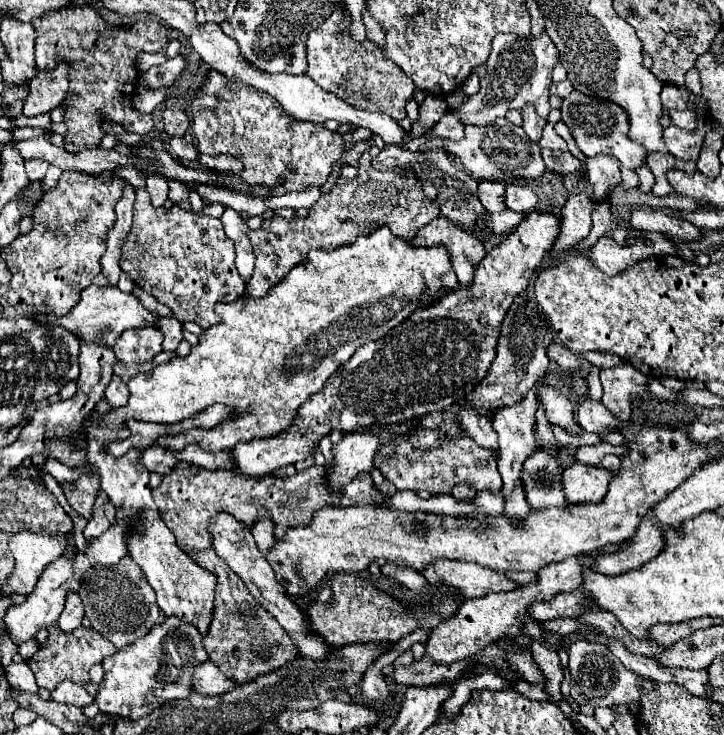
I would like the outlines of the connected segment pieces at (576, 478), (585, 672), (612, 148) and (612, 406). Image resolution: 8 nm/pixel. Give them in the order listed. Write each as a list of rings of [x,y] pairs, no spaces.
[[[575,462],[563,470],[563,492],[567,504],[601,502],[607,494],[607,486],[613,480],[613,472],[601,466],[589,466]]]
[[[577,640],[569,646],[569,672],[571,672],[571,698],[577,700],[577,704],[581,706],[587,704],[591,708],[639,702],[641,690],[645,690],[647,682],[647,678],[627,670],[605,644],[589,640]]]
[[[573,90],[569,96],[563,98],[561,118],[569,126],[575,144],[579,146],[579,150],[587,158],[595,158],[597,154],[605,152],[605,154],[615,156],[621,162],[621,166],[631,168],[631,170],[635,170],[643,164],[645,148],[641,148],[639,144],[633,144],[629,140],[629,136],[627,136],[629,118],[625,116],[625,112],[617,104],[607,102],[607,100],[597,100],[595,96],[587,96],[587,94],[581,94],[581,92]]]
[[[631,364],[605,368],[601,370],[601,384],[603,384],[603,400],[605,408],[617,416],[617,420],[631,418],[631,398],[637,394],[647,392],[645,388],[647,376],[641,374]]]

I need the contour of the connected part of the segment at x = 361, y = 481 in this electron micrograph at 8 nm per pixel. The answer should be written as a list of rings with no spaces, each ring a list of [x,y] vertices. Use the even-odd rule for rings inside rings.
[[[359,474],[351,484],[343,488],[343,496],[351,498],[353,504],[381,504],[383,494],[375,488],[371,474]]]

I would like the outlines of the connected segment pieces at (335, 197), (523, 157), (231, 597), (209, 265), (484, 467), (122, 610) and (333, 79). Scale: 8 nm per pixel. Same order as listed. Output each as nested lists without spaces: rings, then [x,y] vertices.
[[[365,152],[361,156],[359,178],[357,180],[339,178],[337,184],[331,188],[331,192],[323,194],[313,204],[309,216],[291,220],[273,216],[269,220],[263,220],[261,228],[249,232],[249,240],[253,244],[257,260],[255,260],[255,272],[249,280],[247,294],[251,298],[267,296],[269,288],[279,284],[287,276],[287,272],[293,266],[297,266],[301,258],[305,258],[309,250],[333,250],[345,246],[349,242],[355,242],[357,236],[371,234],[383,224],[389,224],[393,234],[411,242],[413,236],[437,216],[439,216],[437,204],[425,198],[421,186],[413,178],[413,172],[373,170],[371,156],[369,152]]]
[[[497,118],[487,126],[467,126],[465,136],[459,142],[446,138],[429,137],[426,148],[445,148],[447,152],[461,158],[463,166],[473,174],[475,180],[537,180],[545,174],[545,162],[541,158],[541,148],[529,140],[521,126],[511,124],[507,118]]]
[[[211,548],[193,550],[187,554],[193,558],[193,562],[197,566],[215,574],[217,582],[219,582],[217,592],[215,592],[217,608],[213,612],[211,628],[209,628],[207,636],[203,638],[203,646],[209,654],[209,660],[213,664],[217,664],[217,668],[225,676],[229,676],[229,680],[233,680],[237,686],[241,686],[249,680],[255,680],[261,674],[281,668],[285,662],[299,656],[297,646],[293,644],[293,640],[285,632],[285,628],[281,628],[281,624],[277,624],[277,620],[273,620],[273,616],[269,616],[269,612],[265,612],[265,608],[261,608],[261,604],[257,604],[257,600],[253,600],[247,586],[241,582],[241,578]]]
[[[147,188],[137,190],[133,214],[131,232],[123,244],[121,270],[139,288],[169,306],[177,320],[197,322],[205,330],[219,324],[221,318],[215,314],[215,304],[233,302],[245,294],[245,284],[235,268],[235,248],[225,236],[221,220],[203,212],[187,212],[179,206],[169,212],[163,206],[153,208]]]
[[[407,422],[407,424],[393,424],[379,430],[371,430],[381,438],[383,446],[391,446],[391,448],[383,448],[375,460],[381,472],[385,474],[385,478],[391,480],[397,486],[397,490],[413,490],[413,492],[427,490],[433,496],[441,496],[441,494],[449,494],[451,488],[459,482],[471,484],[477,492],[501,490],[501,474],[497,470],[497,458],[493,456],[491,450],[477,446],[467,432],[461,432],[457,440],[439,438],[439,448],[423,452],[423,450],[411,448],[409,428],[411,426]]]
[[[123,558],[115,568],[91,568],[79,586],[79,596],[85,606],[85,616],[91,620],[93,628],[117,644],[119,650],[145,636],[155,624],[161,624],[165,620],[157,608],[153,588],[149,588],[145,574],[129,558]]]
[[[335,10],[325,24],[313,30],[307,38],[307,58],[309,70],[307,76],[313,78],[321,88],[337,94],[345,102],[361,108],[361,110],[379,110],[391,114],[391,106],[405,106],[409,98],[413,98],[415,84],[381,52],[381,48],[373,42],[355,42],[349,36],[351,18],[343,12]]]

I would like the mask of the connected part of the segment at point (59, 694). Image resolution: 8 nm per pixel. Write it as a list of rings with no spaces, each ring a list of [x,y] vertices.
[[[69,680],[61,682],[61,684],[51,692],[51,696],[53,696],[53,700],[57,700],[57,702],[61,702],[61,704],[75,704],[75,706],[79,706],[79,708],[83,708],[83,706],[87,706],[87,704],[93,702],[93,696],[91,696],[83,686],[73,684],[73,682],[69,682]]]

